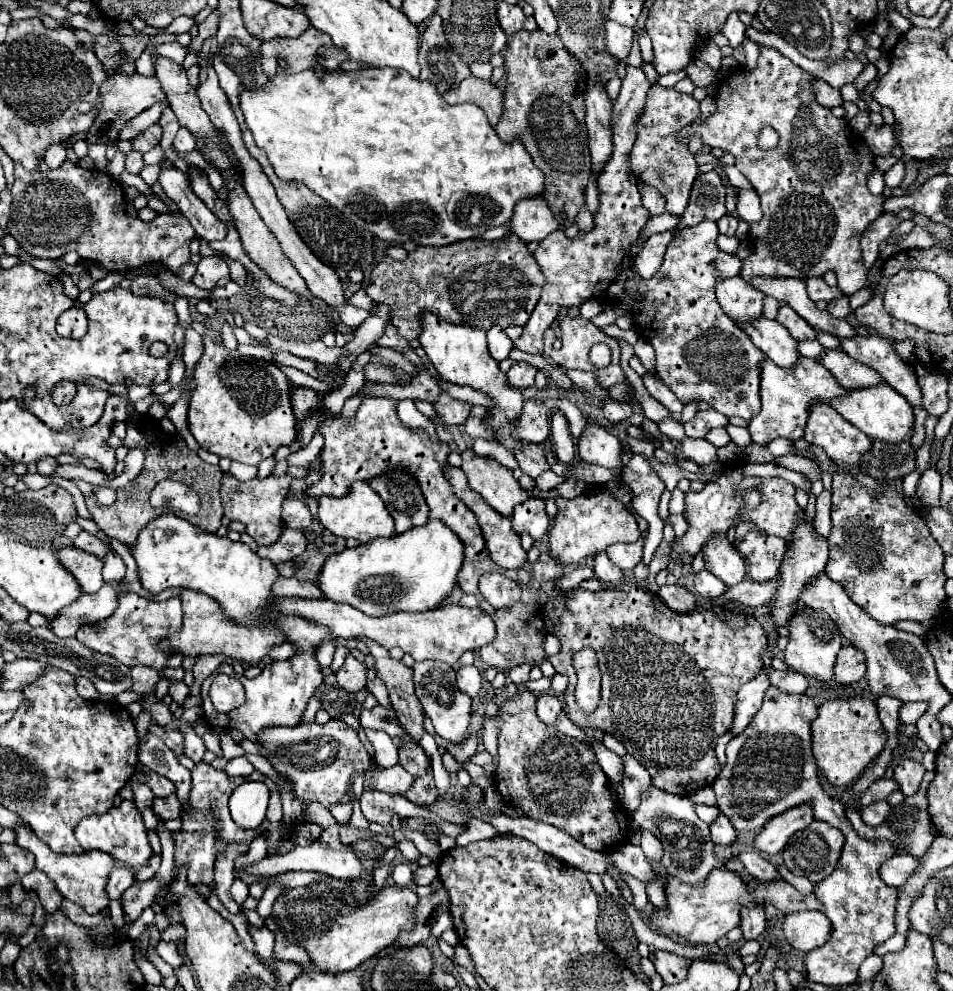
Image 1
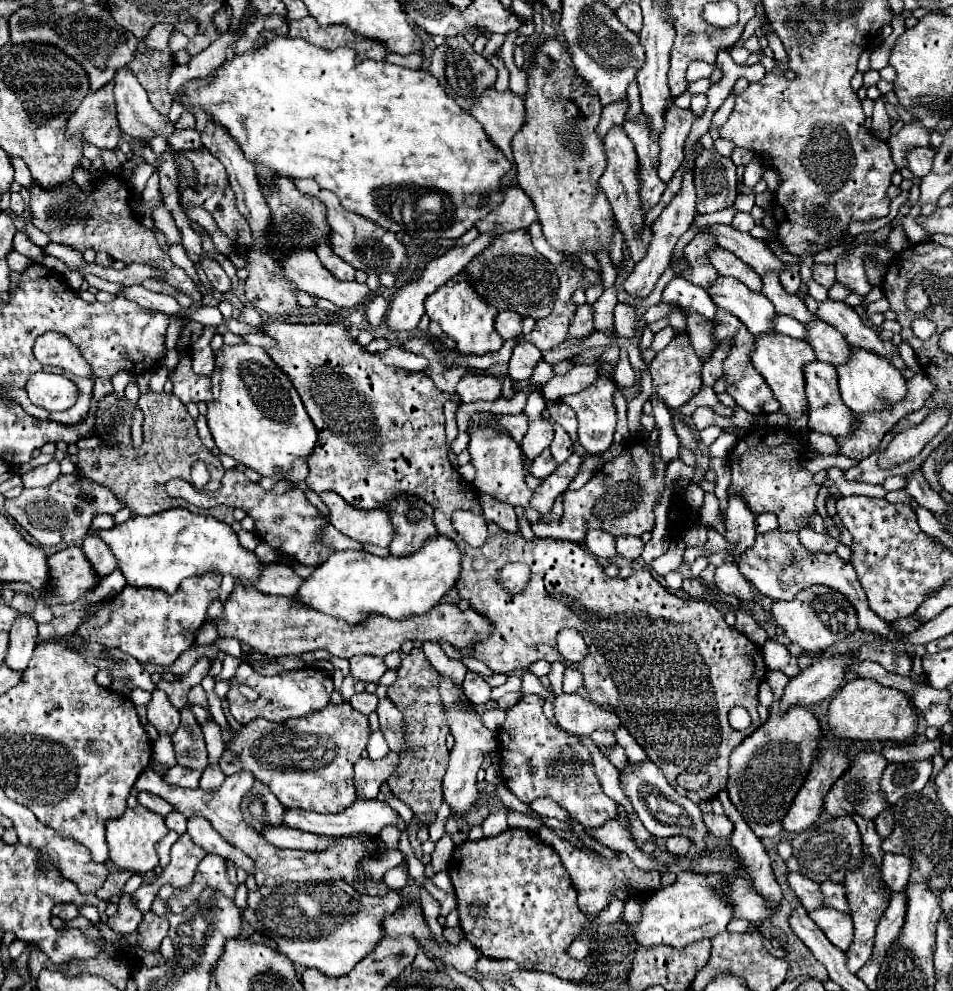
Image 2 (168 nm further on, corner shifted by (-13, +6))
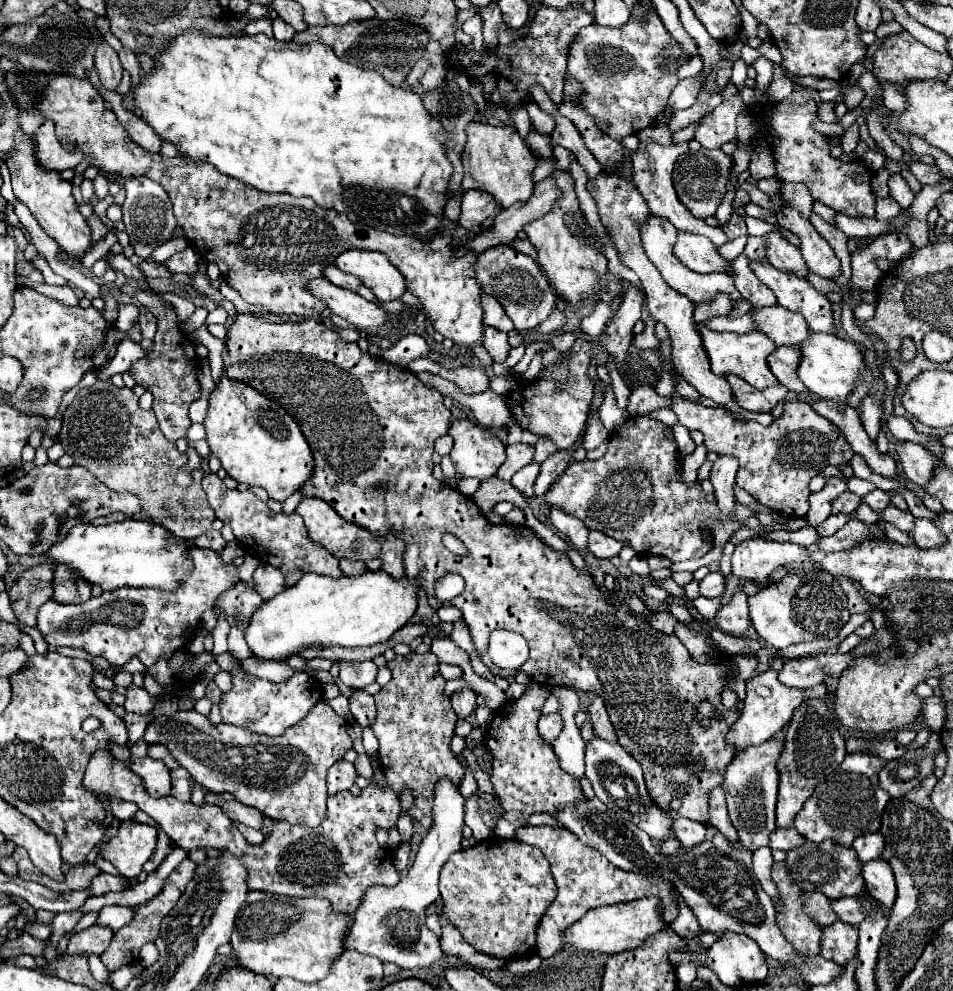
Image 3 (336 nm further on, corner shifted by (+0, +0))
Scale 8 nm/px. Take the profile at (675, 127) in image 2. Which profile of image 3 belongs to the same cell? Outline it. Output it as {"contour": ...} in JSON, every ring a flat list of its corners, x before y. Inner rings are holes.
{"contour":[[715,95,715,97,711,97,707,103,695,103,695,105,689,107,689,109,675,111,673,117,671,117,671,121,669,121,669,129,671,129,671,131,677,131,677,129,683,129,683,127,689,127,689,125,697,123,705,113,713,111,719,103,721,103,721,95]]}

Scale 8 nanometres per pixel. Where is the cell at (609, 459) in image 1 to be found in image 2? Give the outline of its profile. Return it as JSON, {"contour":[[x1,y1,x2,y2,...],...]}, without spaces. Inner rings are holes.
{"contour":[[598,375,596,381,592,385,588,385,584,391,562,397,562,403,572,407,578,417,578,441,590,455,600,455,612,445,612,435,616,429,616,409,612,403,614,391,616,391,614,381,610,377]]}

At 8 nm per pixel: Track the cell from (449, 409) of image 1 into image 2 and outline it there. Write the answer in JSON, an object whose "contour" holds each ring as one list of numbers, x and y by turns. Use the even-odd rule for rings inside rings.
{"contour":[[466,373,456,387,456,393,460,395,462,403,470,401,494,401,502,395,502,381,496,377,486,377,486,375,472,375]]}

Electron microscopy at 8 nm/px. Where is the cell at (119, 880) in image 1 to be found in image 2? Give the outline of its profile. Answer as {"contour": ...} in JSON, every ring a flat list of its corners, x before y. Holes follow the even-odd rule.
{"contour":[[116,871,116,873,110,873,104,881,104,885,98,889,98,897,104,901,104,899,112,899,120,893,120,889,126,885,126,881,130,879,132,873,128,871]]}

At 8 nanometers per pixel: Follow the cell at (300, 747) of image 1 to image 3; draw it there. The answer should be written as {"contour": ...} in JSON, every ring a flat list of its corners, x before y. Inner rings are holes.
{"contour":[[319,701,307,717,283,735,267,737,245,727,219,723,217,727,197,711,177,711,171,717,155,717,143,735,145,743,161,743,185,767,197,783,215,793,231,793,237,801,259,809,273,821,319,827,327,815,327,771,353,747,347,721,325,701]]}

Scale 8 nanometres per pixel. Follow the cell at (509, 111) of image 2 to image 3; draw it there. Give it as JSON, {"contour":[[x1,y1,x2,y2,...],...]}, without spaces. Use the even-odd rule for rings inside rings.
{"contour":[[471,121,465,127,467,131,467,143,465,143,465,177,461,183,461,189,453,196,445,206,445,215,452,221,457,221,461,212,460,205,464,192,469,189,481,189,487,191,501,203,501,207,511,207,515,201,527,201,533,195,533,169,535,159,531,151,525,147,523,137,517,133,513,125,501,123,501,125,489,125,483,121]]}

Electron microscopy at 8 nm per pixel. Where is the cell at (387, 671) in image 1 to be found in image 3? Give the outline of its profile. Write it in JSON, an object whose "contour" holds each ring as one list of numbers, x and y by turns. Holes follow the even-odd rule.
{"contour":[[411,651,409,655,397,655,387,667,393,679,381,687,375,695,377,719,373,723,373,733,379,739,379,763,385,773,387,785,397,795,403,789,413,793,413,807,401,809,401,813,411,815,425,829,431,827,431,791,441,775,451,775,459,785,463,777,461,761,449,751,453,739,457,715,451,709,451,701,443,695,445,679,439,673,439,661,433,653,419,655]]}

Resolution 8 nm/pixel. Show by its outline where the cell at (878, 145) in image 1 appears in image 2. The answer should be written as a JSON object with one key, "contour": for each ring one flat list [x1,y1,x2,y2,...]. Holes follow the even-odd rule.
{"contour":[[930,147,912,149,912,153,908,153,908,157,906,157,908,169,910,169,916,177,924,177,926,173,930,173,934,157,936,157,936,151,930,149]]}

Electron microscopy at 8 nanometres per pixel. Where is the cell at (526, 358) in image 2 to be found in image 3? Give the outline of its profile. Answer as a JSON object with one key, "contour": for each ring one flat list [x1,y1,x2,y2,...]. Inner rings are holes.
{"contour":[[485,327,483,347,489,351,489,355,493,357,495,363,505,363,509,351,511,351,507,335,503,331,497,331,497,329,491,329,491,327]]}

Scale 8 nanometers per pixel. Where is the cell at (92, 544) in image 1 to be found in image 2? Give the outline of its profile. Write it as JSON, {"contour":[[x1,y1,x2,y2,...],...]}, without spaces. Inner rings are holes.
{"contour":[[88,535,82,543,82,551,86,555,86,559,90,561,90,565,94,565,94,573,98,579,110,575,116,569,116,559,110,553,110,549,106,549,106,545,98,539]]}

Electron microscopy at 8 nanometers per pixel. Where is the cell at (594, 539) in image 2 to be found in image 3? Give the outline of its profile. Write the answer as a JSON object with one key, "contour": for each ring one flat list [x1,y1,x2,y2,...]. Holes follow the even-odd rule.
{"contour":[[551,507,549,519,557,527,557,531,563,537,567,537,569,543,577,551,587,551,587,545,589,545,589,529,579,519,575,519,573,515,565,515,561,509,553,509,553,507]]}

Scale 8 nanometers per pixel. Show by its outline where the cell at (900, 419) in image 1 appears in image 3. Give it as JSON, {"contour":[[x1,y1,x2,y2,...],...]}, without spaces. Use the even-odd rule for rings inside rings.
{"contour":[[811,333,811,337,801,345,801,353,803,353,803,357,801,357,797,375,807,385,807,389,821,399,835,401,835,403,847,407,849,395,857,389,857,383,865,369,865,359,863,359,859,347,851,341,839,339,835,335]]}

